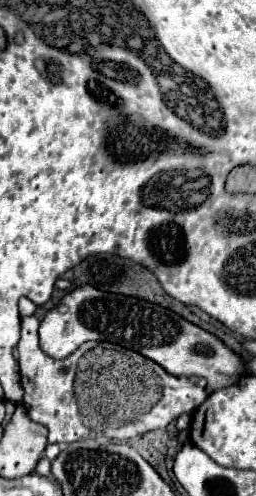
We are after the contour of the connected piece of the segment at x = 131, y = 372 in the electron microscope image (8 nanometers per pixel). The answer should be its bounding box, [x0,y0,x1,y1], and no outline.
[17,317,207,443]

